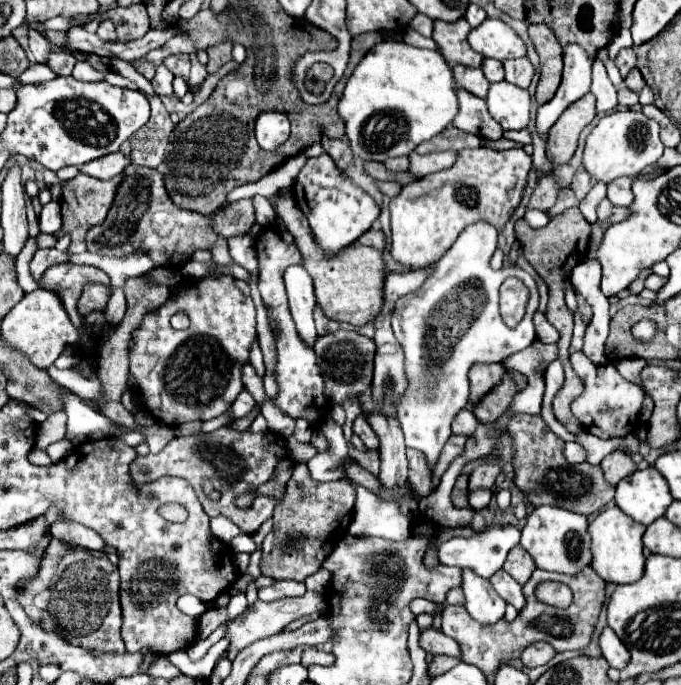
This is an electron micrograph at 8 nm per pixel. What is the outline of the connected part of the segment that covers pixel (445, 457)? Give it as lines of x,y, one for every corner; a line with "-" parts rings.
450,435
450,439
446,441
446,445
442,449
442,455
440,455
440,459
438,459
438,463
434,465
434,471
432,471
432,485
434,485
434,489
438,487
440,477
448,469
448,465
464,451
466,439
468,439
466,435

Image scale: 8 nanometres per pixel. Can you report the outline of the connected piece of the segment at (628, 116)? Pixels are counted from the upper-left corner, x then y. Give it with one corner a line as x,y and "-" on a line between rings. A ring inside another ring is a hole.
628,109
610,113
598,121
598,125
586,139
584,167
592,177
604,183
610,183
618,177
636,177
648,167
654,167
656,161
662,157
664,145
658,133
660,125
648,119
644,113
634,113

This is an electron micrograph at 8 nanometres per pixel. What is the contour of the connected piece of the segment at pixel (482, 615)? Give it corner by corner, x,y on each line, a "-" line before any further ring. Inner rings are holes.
462,571
462,589
466,595
466,609
482,625
498,623
506,613
506,601
492,589
488,579
480,579
472,571

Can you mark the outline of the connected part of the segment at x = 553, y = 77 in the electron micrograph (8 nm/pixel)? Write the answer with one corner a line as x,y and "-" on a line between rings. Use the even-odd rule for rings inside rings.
544,23
538,25
530,25
528,27
528,35
540,55
540,83
536,89
536,101
538,105
548,103
558,85
560,85
560,77
562,77
562,45
558,43
558,39
554,39
554,33
550,33
550,27
544,27

